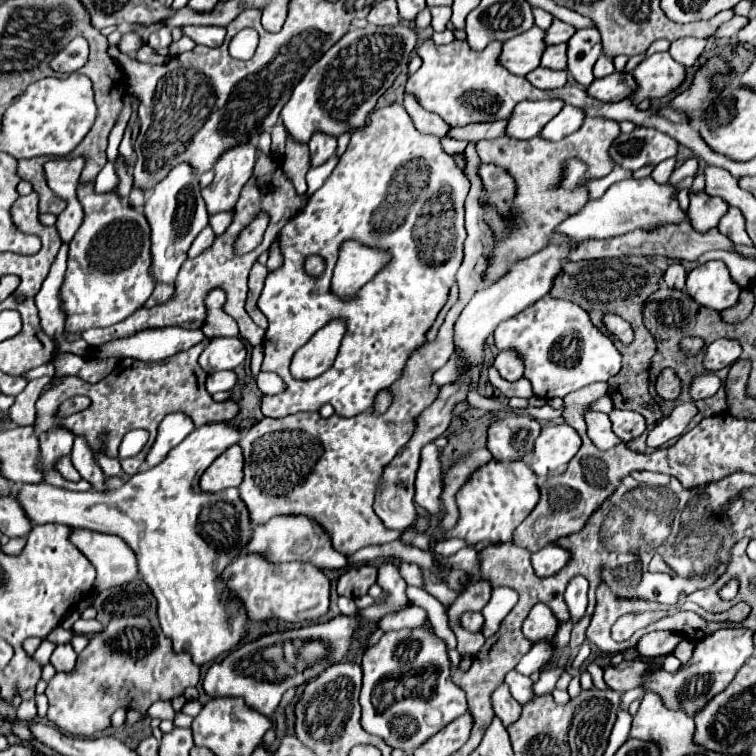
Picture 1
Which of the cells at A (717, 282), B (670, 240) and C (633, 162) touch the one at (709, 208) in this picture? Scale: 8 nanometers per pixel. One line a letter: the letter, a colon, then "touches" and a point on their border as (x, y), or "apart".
A: apart
B: touches (699, 230)
C: apart

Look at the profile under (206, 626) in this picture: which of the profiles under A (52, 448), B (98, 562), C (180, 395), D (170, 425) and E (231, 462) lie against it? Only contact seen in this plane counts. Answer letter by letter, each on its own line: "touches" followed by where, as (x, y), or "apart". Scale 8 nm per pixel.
A: touches (65, 488)
B: touches (115, 535)
C: touches (125, 472)
D: touches (171, 450)
E: touches (208, 467)

